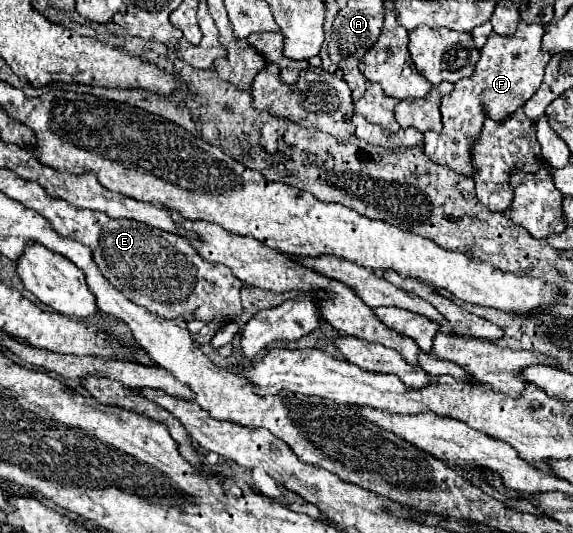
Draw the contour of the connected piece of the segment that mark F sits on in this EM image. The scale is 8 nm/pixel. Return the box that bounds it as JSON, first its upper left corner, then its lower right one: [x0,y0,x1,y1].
[424,21,550,177]

